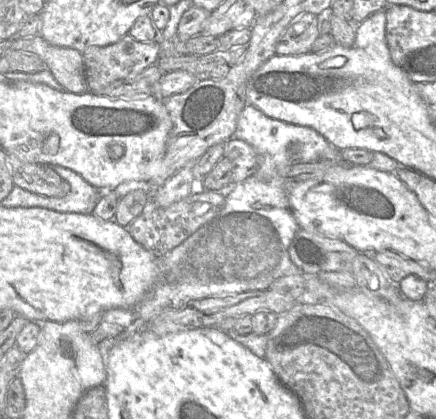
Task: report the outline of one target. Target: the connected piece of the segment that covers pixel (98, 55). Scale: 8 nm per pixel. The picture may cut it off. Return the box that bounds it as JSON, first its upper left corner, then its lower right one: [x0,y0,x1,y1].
[82,34,160,92]

